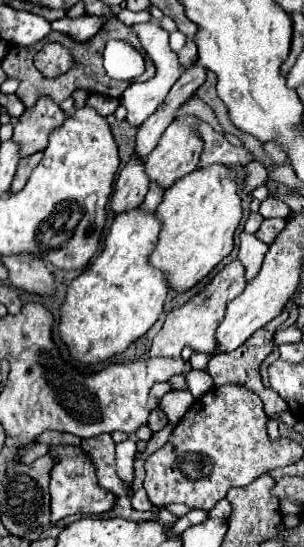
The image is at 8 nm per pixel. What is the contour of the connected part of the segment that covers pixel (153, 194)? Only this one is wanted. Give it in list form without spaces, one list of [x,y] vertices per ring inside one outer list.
[[[151,184],[151,188],[149,188],[149,192],[147,192],[141,208],[147,210],[147,212],[155,212],[155,208],[157,208],[159,202],[161,202],[161,198],[163,198],[163,190],[161,190],[157,184]]]

